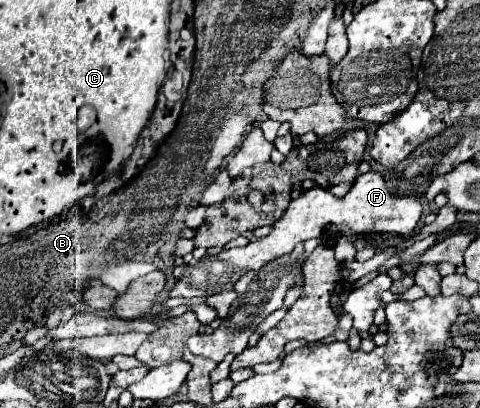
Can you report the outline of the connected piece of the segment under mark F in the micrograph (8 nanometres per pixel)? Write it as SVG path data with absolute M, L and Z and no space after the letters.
M422 152L402 172L402 176L384 176L382 172L360 174L356 178L354 186L350 188L350 192L342 198L332 196L326 188L320 188L320 186L306 190L298 200L290 202L284 216L274 222L274 226L272 226L274 230L266 238L260 238L254 244L250 242L244 248L222 250L216 256L206 254L202 260L190 262L184 268L182 278L172 288L170 296L192 298L192 296L204 296L204 294L210 296L216 292L230 290L230 288L234 288L238 278L242 274L246 274L248 270L258 270L260 266L268 264L270 260L290 254L296 244L300 244L308 238L320 238L328 224L334 224L336 228L340 228L348 240L352 240L354 236L360 236L360 234L408 236L416 228L416 224L422 216L422 204L420 204L420 198L416 192L416 184L422 178L422 174L426 172L426 168L430 168L436 162L436 156L438 154L434 154L434 152Z

